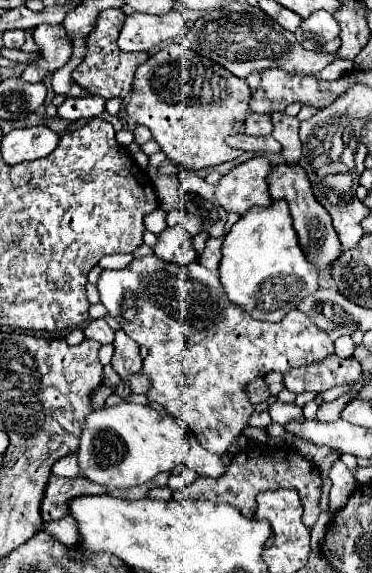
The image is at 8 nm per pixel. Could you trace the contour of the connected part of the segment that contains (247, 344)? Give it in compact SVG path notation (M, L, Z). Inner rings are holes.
M154 253L136 257L124 269L102 271L98 279L98 291L102 305L120 323L120 327L138 345L148 347L148 355L144 357L142 365L142 375L146 375L152 385L146 393L148 401L162 405L170 415L184 421L200 445L216 455L228 451L232 441L248 425L248 419L254 413L254 407L246 397L248 381L270 371L284 373L304 367L334 353L334 343L330 337L296 309L278 323L254 321L246 311L226 299L218 281L218 271L208 271L196 261L186 267L178 267L176 263L162 263L162 259L158 259Z

